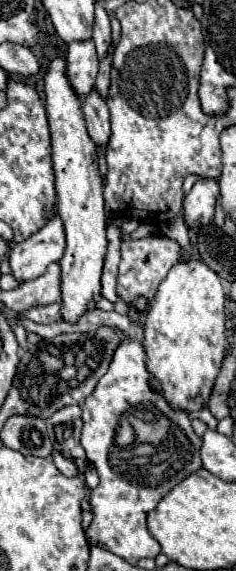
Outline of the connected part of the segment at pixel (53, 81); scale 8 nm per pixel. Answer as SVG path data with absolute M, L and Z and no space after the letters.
M54 57L44 73L44 97L46 97L46 111L48 123L52 133L52 161L56 173L56 191L58 191L58 213L64 221L64 235L66 235L66 251L60 259L62 267L62 321L78 321L80 315L94 309L94 303L100 299L100 275L102 263L106 255L106 209L104 209L104 195L102 195L102 177L98 171L98 157L96 145L90 139L82 115L82 101L76 95L70 79L66 75L66 59Z

